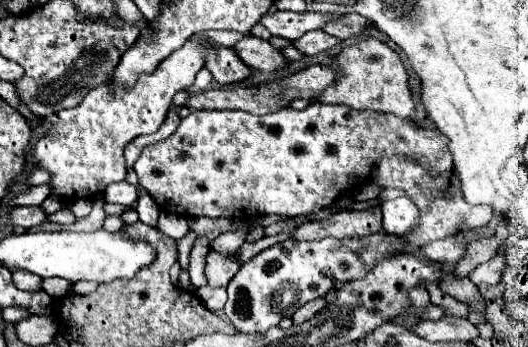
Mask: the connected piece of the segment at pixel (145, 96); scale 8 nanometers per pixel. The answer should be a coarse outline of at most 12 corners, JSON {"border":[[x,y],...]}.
{"border":[[197,32],[135,88],[103,84],[35,146],[51,194],[95,198],[127,176],[123,148],[165,122],[209,48]]}

